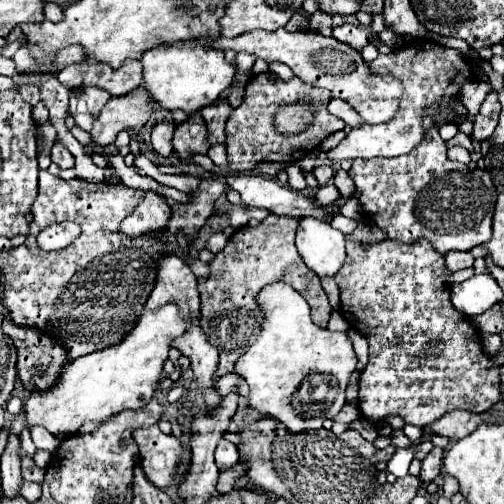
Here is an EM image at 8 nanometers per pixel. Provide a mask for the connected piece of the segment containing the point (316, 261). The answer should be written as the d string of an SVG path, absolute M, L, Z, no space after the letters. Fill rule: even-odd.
M302 218L296 232L296 248L306 266L318 278L334 276L346 258L346 242L340 230L316 218Z

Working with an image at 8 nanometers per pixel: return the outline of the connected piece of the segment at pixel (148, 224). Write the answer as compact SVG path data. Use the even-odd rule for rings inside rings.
M144 192L134 212L120 222L120 234L128 238L160 234L166 230L170 216L172 216L172 210L162 196L154 192Z

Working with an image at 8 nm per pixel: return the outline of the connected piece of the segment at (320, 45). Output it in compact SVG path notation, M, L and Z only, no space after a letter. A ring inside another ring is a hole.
M278 28L276 32L262 32L252 30L246 34L240 34L232 40L228 38L216 38L210 44L214 50L234 50L234 52L250 52L256 58L262 58L266 62L284 62L288 64L294 74L312 86L328 88L334 98L346 100L368 124L380 124L394 116L398 108L398 100L402 96L402 86L392 76L374 76L368 72L368 64L362 60L360 52L350 48L348 44L326 38L312 30L300 30L300 32L288 32L284 28ZM262 52L262 54L260 54ZM326 70L326 72L324 72Z

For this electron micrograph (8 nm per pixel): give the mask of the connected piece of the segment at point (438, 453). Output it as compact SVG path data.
M432 448L432 450L428 452L428 456L422 460L420 480L422 480L424 484L432 482L432 480L440 474L440 468L442 468L442 454L444 454L442 448Z

